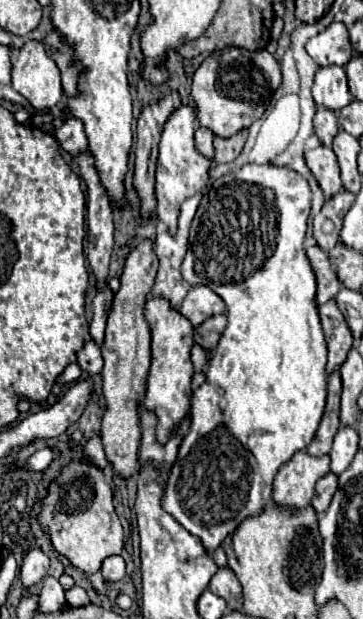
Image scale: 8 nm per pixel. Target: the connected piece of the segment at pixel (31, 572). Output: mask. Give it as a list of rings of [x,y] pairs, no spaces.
[[[31,549],[25,555],[23,565],[19,569],[19,577],[27,593],[31,591],[33,585],[37,585],[47,575],[47,569],[49,569],[49,557],[41,549]]]

